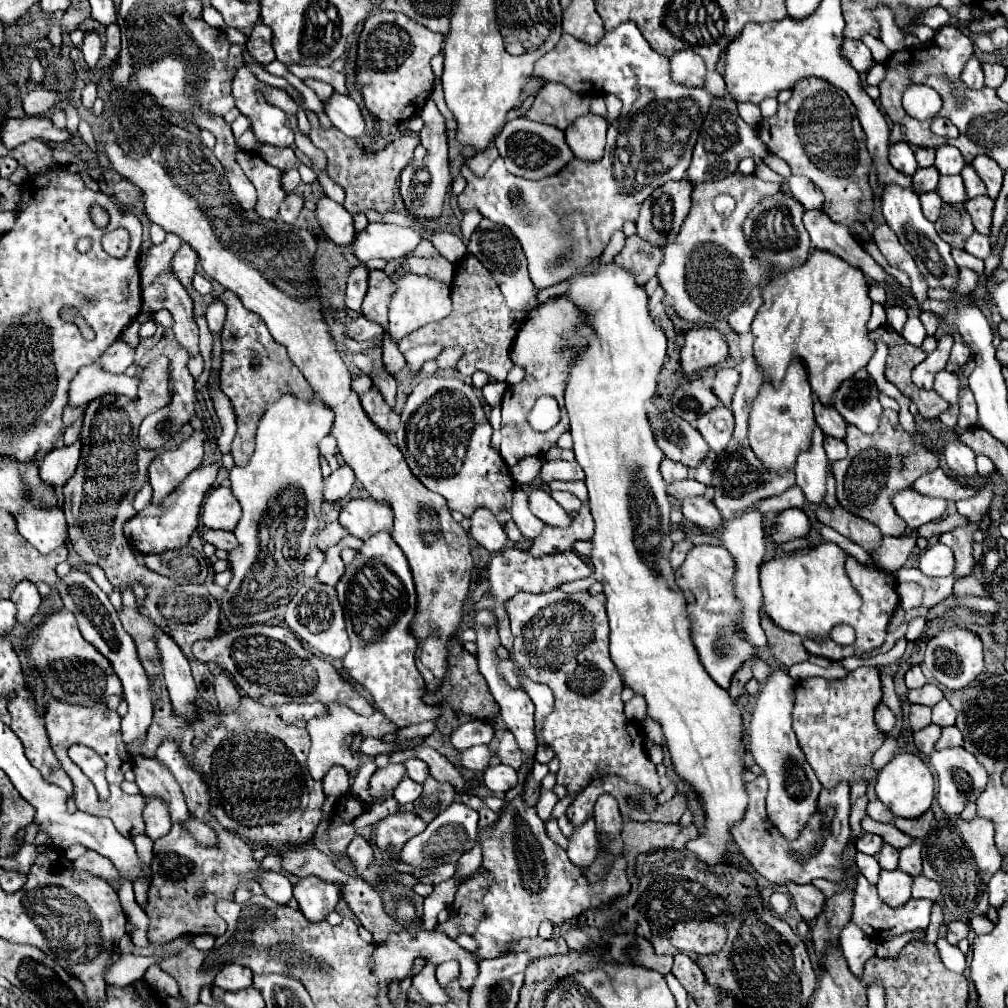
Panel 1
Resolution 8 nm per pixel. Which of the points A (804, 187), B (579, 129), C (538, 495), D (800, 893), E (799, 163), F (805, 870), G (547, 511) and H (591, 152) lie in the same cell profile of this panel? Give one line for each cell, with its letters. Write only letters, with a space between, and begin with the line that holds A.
A
B H
C G
D
E
F

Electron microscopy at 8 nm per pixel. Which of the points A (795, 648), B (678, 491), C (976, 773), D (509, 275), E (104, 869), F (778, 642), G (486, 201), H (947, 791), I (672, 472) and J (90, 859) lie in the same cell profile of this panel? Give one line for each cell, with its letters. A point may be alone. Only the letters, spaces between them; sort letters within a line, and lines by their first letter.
A F
B
C H
D
E J
G
I

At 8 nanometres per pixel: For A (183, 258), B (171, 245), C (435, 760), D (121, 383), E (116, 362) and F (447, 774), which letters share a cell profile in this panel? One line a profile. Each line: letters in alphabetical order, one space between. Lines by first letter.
A
B
C F
D
E

